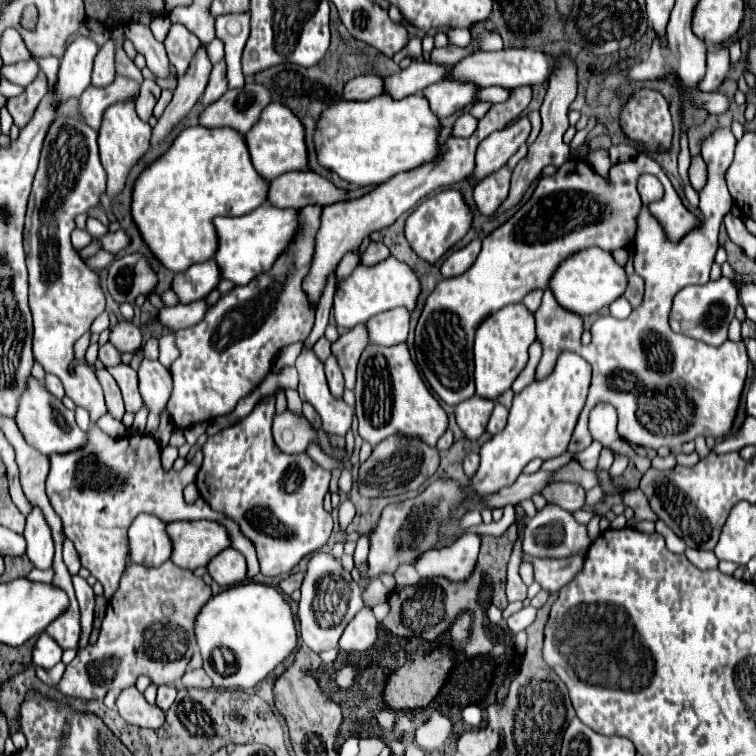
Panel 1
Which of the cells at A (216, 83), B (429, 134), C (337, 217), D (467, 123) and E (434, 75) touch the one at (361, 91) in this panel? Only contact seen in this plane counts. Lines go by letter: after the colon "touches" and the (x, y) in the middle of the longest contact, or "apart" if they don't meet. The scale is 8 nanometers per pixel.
A: apart
B: touches (362, 99)
C: apart
D: apart
E: touches (383, 85)

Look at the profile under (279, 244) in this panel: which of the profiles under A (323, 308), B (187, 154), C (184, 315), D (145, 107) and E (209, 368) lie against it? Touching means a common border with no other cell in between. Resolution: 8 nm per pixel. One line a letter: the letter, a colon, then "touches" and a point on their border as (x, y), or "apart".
A: apart
B: touches (232, 216)
C: apart
D: apart
E: touches (280, 255)

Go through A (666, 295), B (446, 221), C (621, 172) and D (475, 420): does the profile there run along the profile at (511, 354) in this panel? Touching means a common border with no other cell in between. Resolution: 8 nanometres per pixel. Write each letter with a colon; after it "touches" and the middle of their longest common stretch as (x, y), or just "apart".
A: touches (535, 326)
B: apart
C: touches (474, 338)
D: touches (485, 397)

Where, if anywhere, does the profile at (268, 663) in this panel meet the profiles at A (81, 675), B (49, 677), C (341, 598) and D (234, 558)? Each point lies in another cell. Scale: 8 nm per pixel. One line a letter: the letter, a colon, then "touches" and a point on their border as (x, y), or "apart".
A: touches (195, 623)
B: apart
C: touches (297, 624)
D: touches (238, 583)

